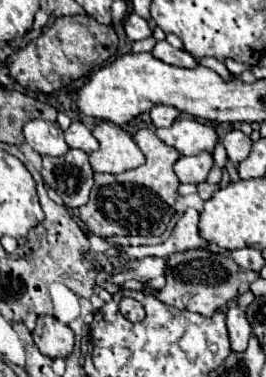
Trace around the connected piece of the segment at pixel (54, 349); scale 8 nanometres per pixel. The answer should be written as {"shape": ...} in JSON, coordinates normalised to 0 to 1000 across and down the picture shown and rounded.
{"shape":[[[192,836],[139,841],[139,862],[117,889],[124,889],[132,915],[169,947],[244,952],[274,931],[274,878]]]}

